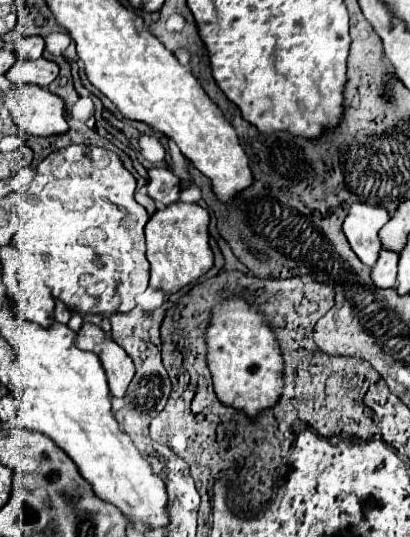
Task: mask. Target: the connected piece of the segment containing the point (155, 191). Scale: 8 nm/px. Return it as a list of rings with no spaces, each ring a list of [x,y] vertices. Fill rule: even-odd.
[[[150,168],[146,188],[148,188],[148,196],[154,202],[166,206],[178,202],[182,192],[182,182],[170,168]]]

